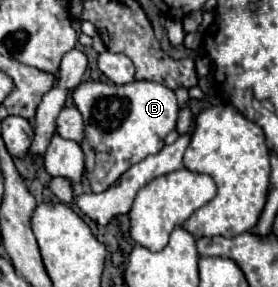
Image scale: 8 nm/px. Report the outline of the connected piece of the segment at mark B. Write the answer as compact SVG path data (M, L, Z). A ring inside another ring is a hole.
M136 80L124 86L82 82L72 96L86 124L86 136L80 146L84 150L86 172L94 194L104 192L128 170L128 166L140 162L140 158L156 154L164 146L168 132L176 128L180 112L174 90L150 80Z

